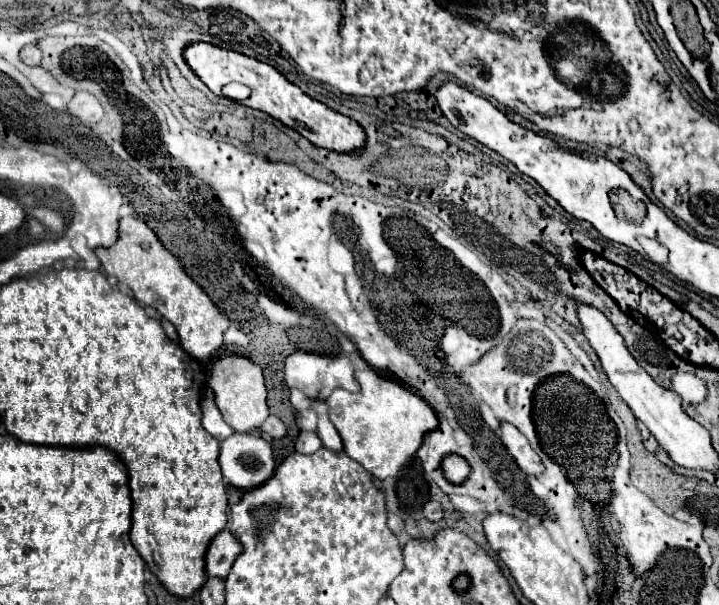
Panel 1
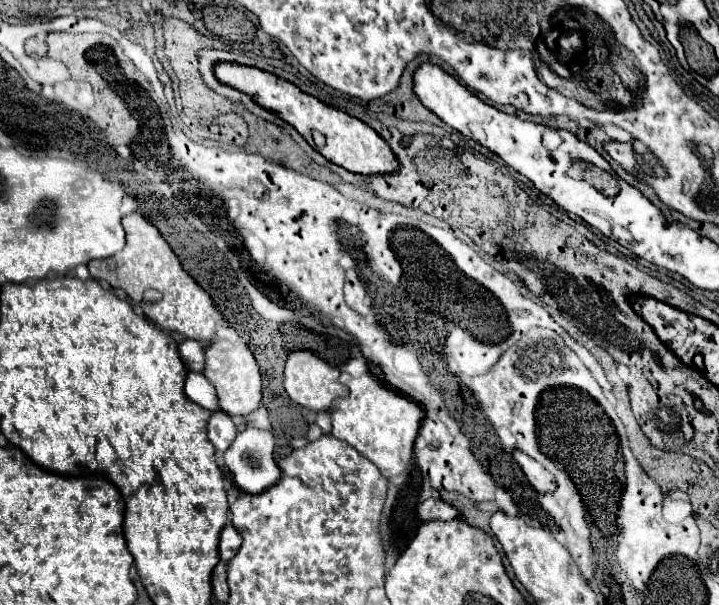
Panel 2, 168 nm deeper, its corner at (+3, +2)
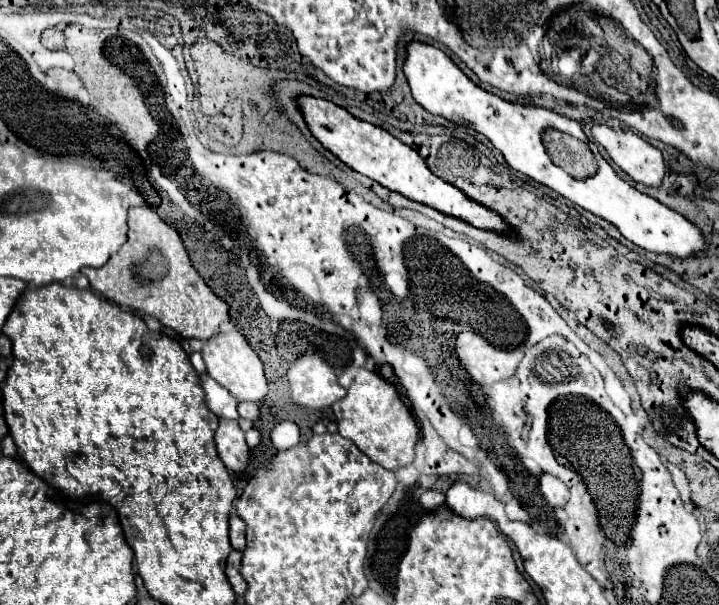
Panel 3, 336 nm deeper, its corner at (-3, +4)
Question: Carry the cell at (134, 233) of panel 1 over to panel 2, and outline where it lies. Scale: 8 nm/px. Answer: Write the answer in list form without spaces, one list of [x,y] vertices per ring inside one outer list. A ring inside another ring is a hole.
[[[140,213],[126,215],[122,219],[122,227],[126,229],[126,245],[120,253],[108,259],[94,259],[88,263],[90,275],[94,279],[104,279],[112,287],[120,287],[128,293],[128,297],[136,303],[142,303],[142,293],[148,287],[158,289],[164,299],[158,305],[142,305],[146,317],[174,333],[180,333],[188,339],[196,341],[212,341],[216,333],[216,323],[222,319],[222,313],[216,311],[212,297],[196,285],[196,281],[182,269],[178,257],[170,249],[170,245],[160,237],[158,229],[150,225]]]

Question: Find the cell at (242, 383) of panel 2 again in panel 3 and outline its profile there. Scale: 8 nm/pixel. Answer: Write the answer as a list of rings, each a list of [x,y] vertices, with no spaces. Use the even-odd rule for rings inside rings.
[[[238,331],[232,333],[216,333],[208,341],[204,341],[202,357],[208,369],[208,375],[218,381],[224,389],[228,389],[238,401],[262,401],[268,393],[262,361],[256,351],[246,343],[244,335]]]

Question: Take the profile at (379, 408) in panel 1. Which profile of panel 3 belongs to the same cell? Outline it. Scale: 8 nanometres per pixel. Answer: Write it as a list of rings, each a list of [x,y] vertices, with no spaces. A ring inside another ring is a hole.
[[[346,367],[338,375],[338,383],[346,389],[346,397],[336,403],[334,417],[338,425],[338,433],[366,453],[374,463],[384,469],[400,469],[414,461],[414,445],[420,437],[420,429],[410,409],[400,401],[398,393],[392,385],[388,385],[380,375],[362,369],[362,367]]]

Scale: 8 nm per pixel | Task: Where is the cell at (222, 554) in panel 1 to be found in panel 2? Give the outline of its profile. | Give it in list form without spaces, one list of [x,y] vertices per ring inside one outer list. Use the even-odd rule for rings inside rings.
[[[226,523],[226,527],[220,533],[220,545],[218,545],[220,561],[230,561],[240,545],[242,545],[242,537],[236,533],[232,523]]]

